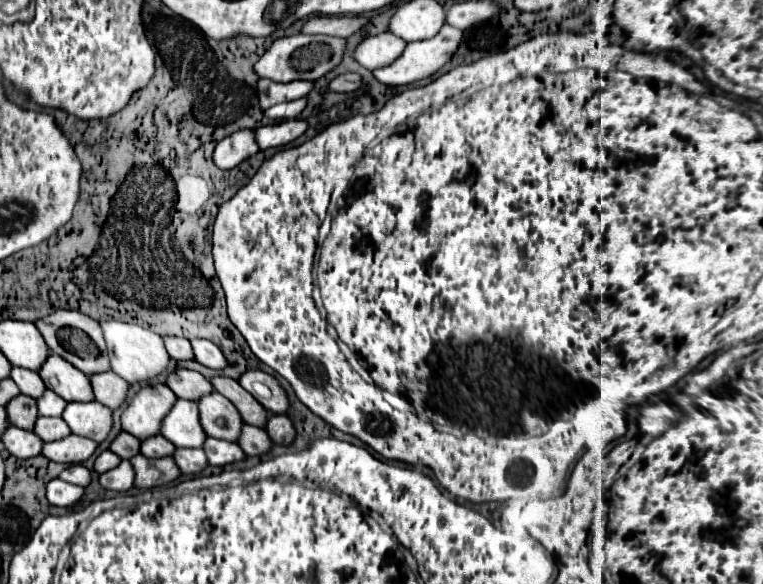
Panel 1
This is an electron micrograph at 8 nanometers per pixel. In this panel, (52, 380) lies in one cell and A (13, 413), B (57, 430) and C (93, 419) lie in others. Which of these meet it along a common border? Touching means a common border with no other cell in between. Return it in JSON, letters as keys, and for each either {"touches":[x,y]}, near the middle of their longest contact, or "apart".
{"A":"apart","B":"apart","C":{"touches":[80,401]}}

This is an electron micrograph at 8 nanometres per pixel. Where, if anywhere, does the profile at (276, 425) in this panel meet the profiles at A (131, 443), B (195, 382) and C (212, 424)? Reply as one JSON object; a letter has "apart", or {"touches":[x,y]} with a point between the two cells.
{"A":"apart","B":"apart","C":"apart"}

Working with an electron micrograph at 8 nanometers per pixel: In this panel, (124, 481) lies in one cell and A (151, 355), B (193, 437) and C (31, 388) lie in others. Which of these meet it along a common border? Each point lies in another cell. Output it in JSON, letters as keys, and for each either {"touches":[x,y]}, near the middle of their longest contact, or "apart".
{"A":"apart","B":"apart","C":"apart"}

